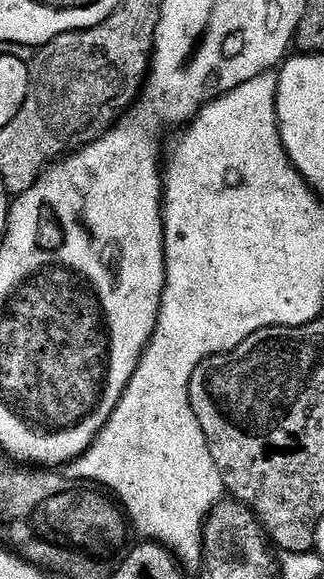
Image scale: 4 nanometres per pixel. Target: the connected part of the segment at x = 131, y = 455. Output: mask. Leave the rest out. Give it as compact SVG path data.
M121 398L94 444L73 462L72 468L79 473L79 478L89 479L107 490L114 489L110 491L124 506L133 528L135 525L146 536L143 538L154 543L175 541L182 545L186 553L203 552L207 520L215 505L224 497L224 478L216 459L212 459L210 444L192 411L190 401L162 401L162 405L142 405L142 401L130 401L130 405L126 405Z

